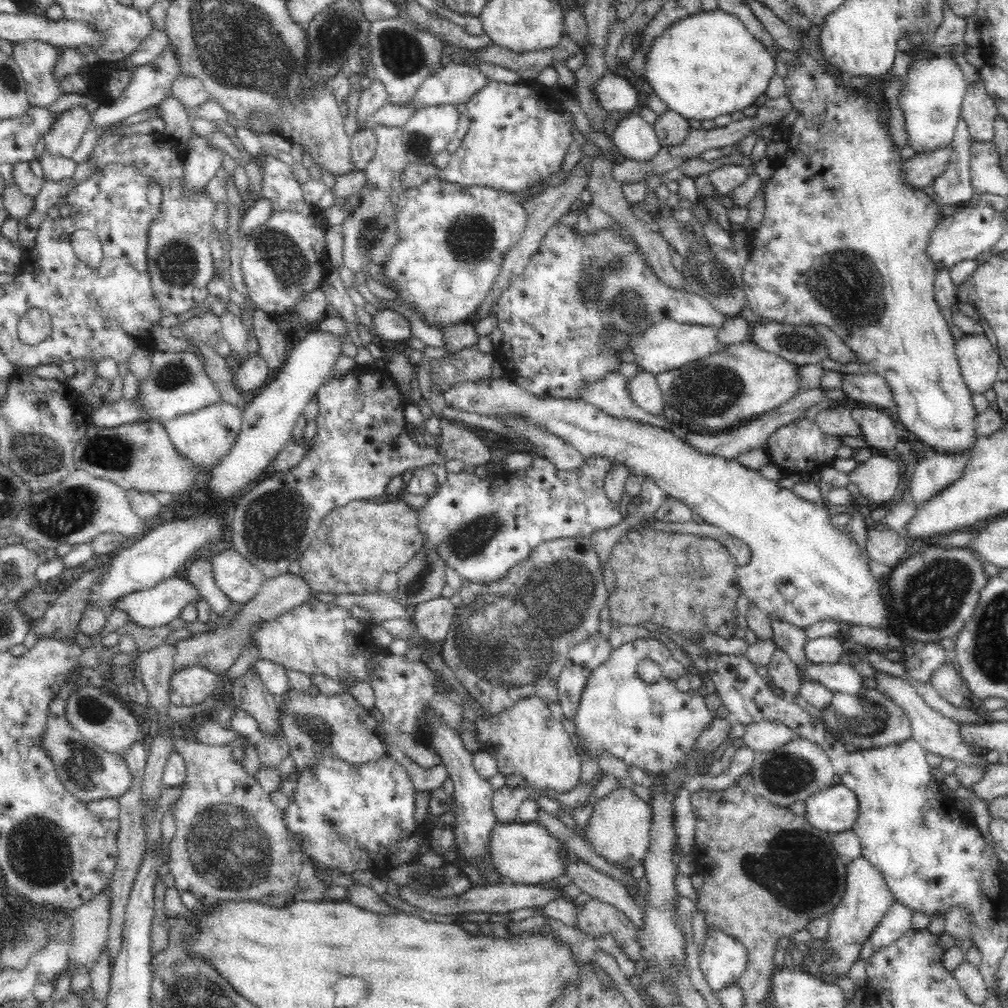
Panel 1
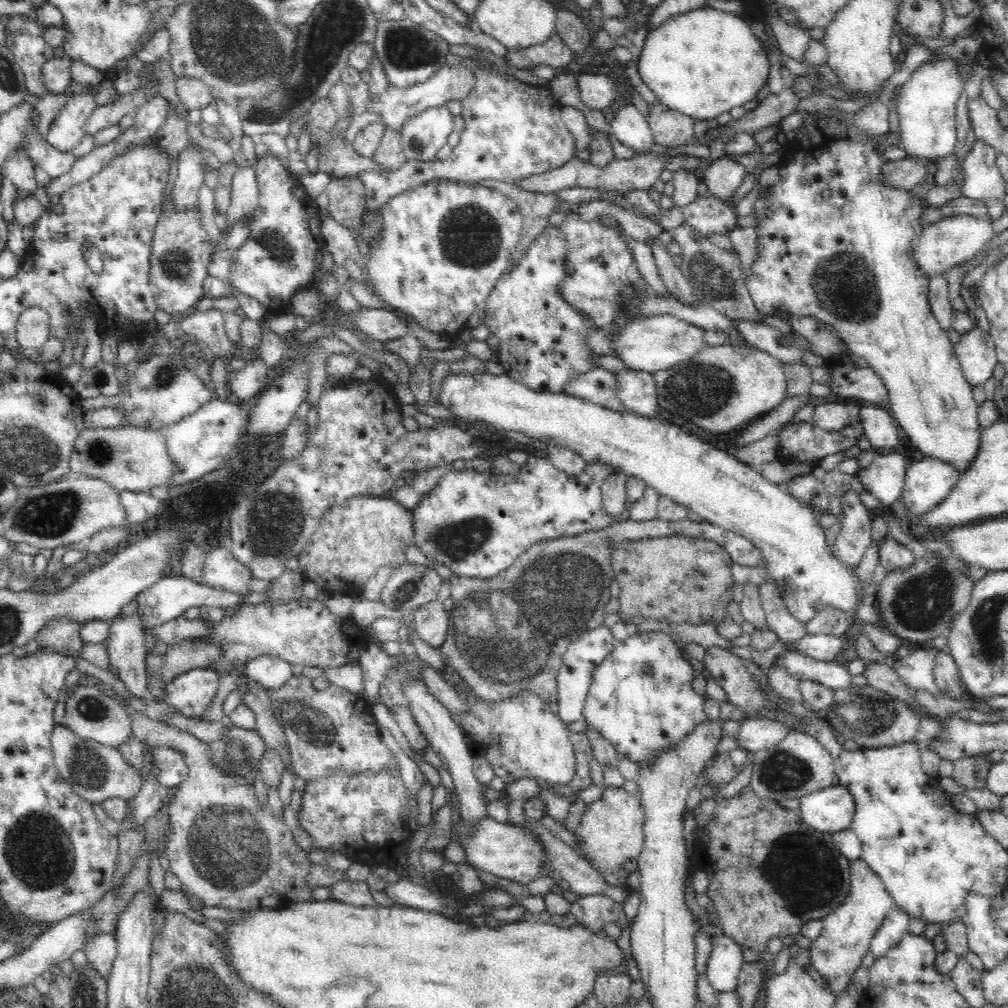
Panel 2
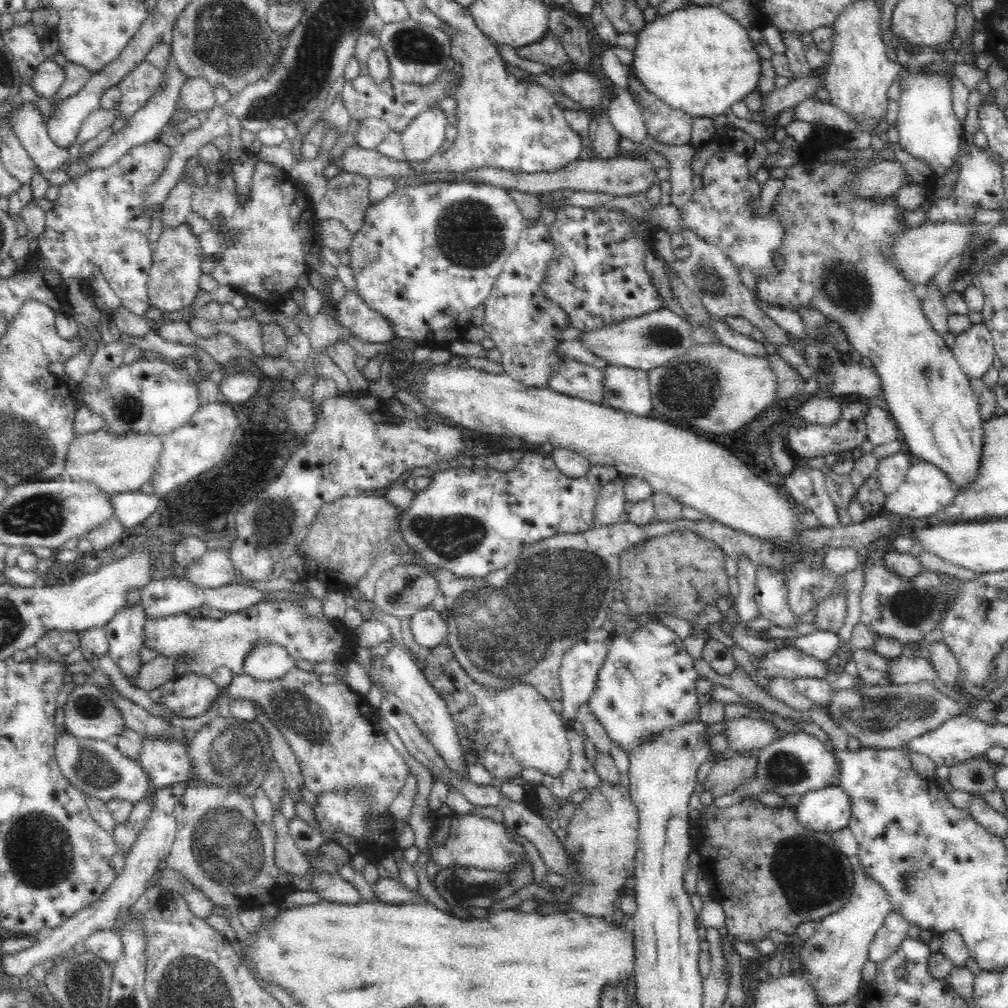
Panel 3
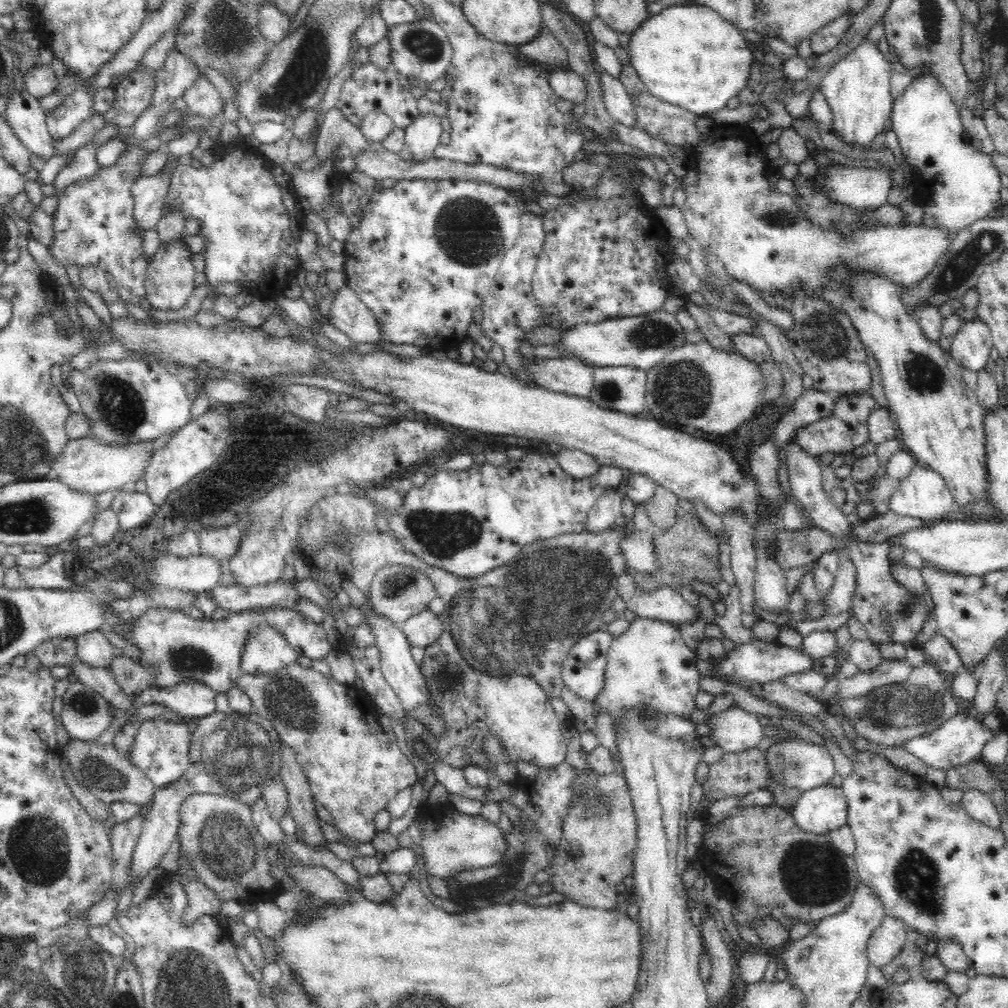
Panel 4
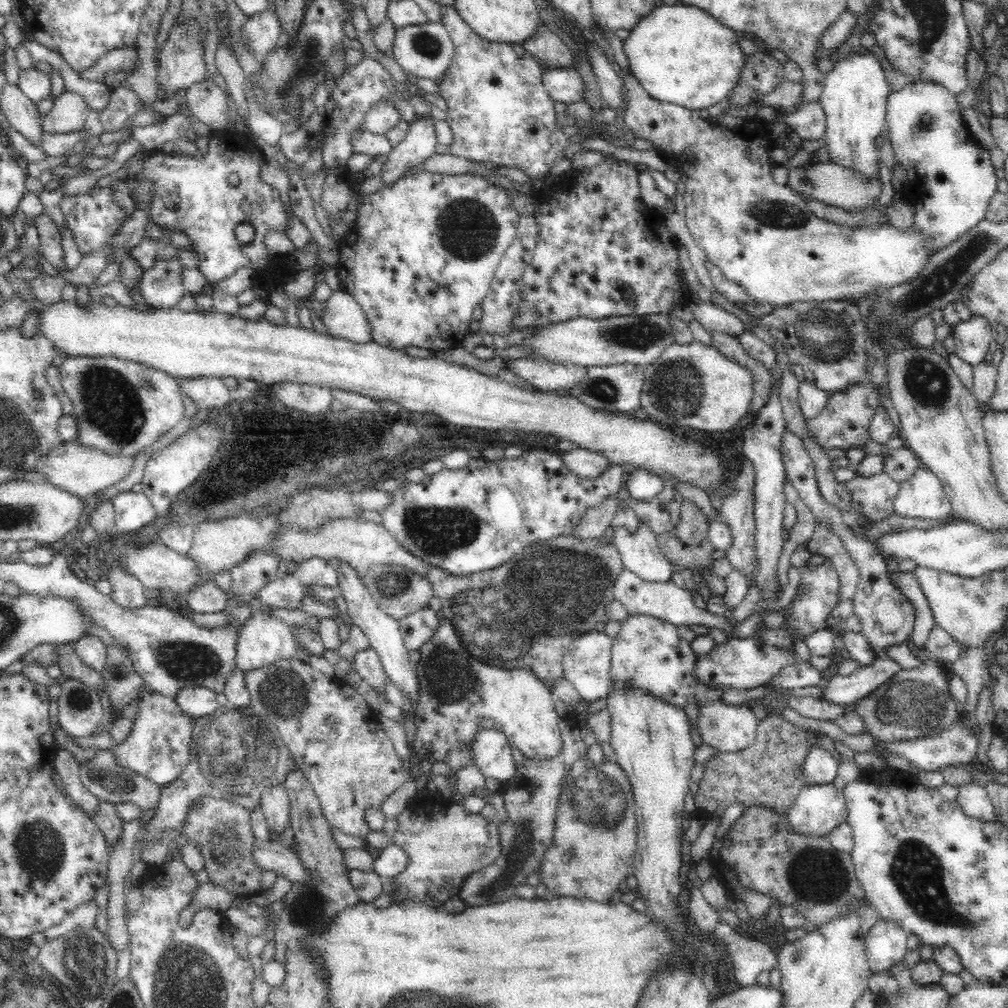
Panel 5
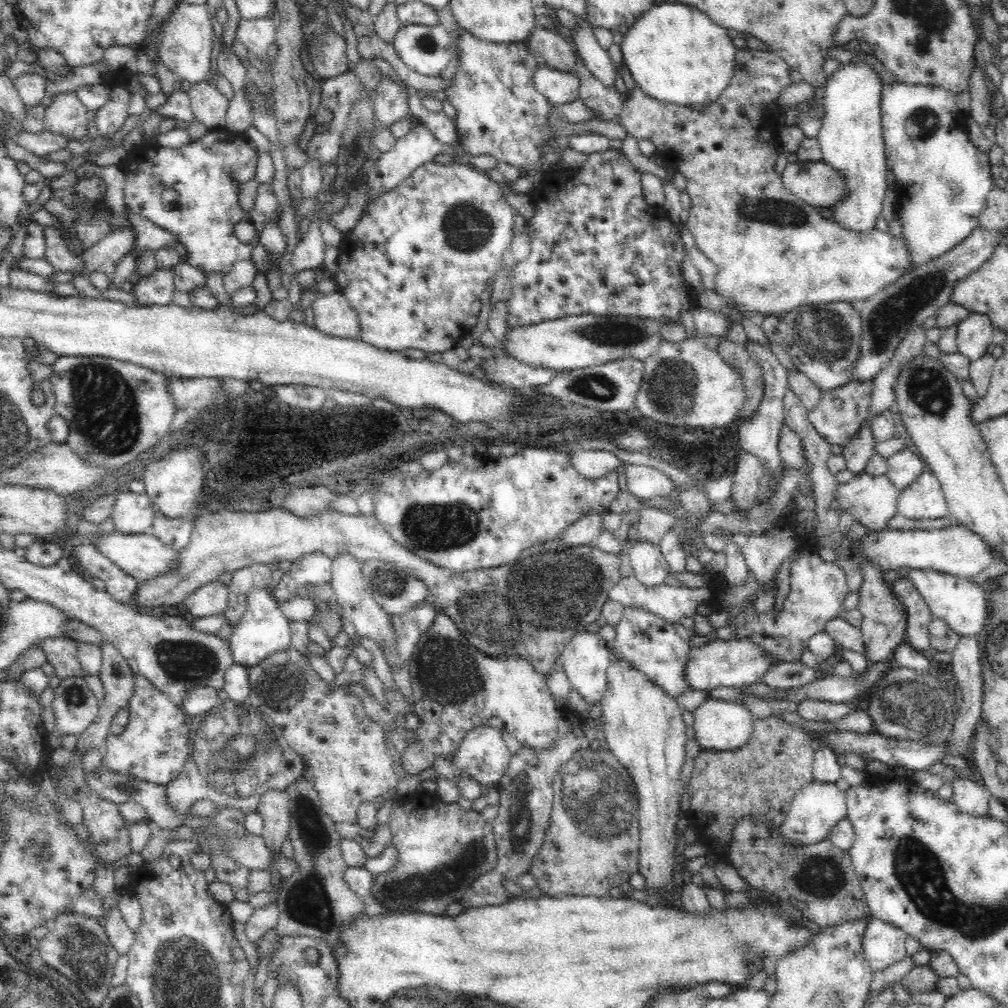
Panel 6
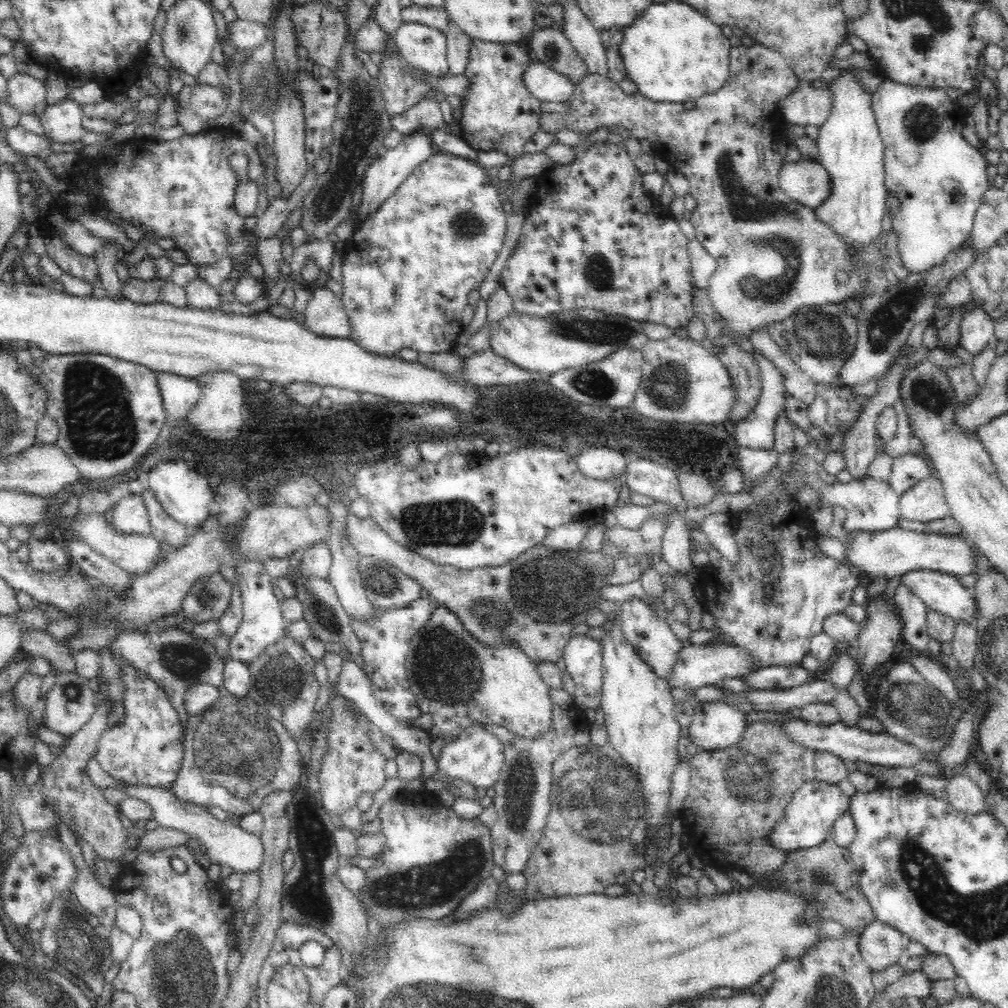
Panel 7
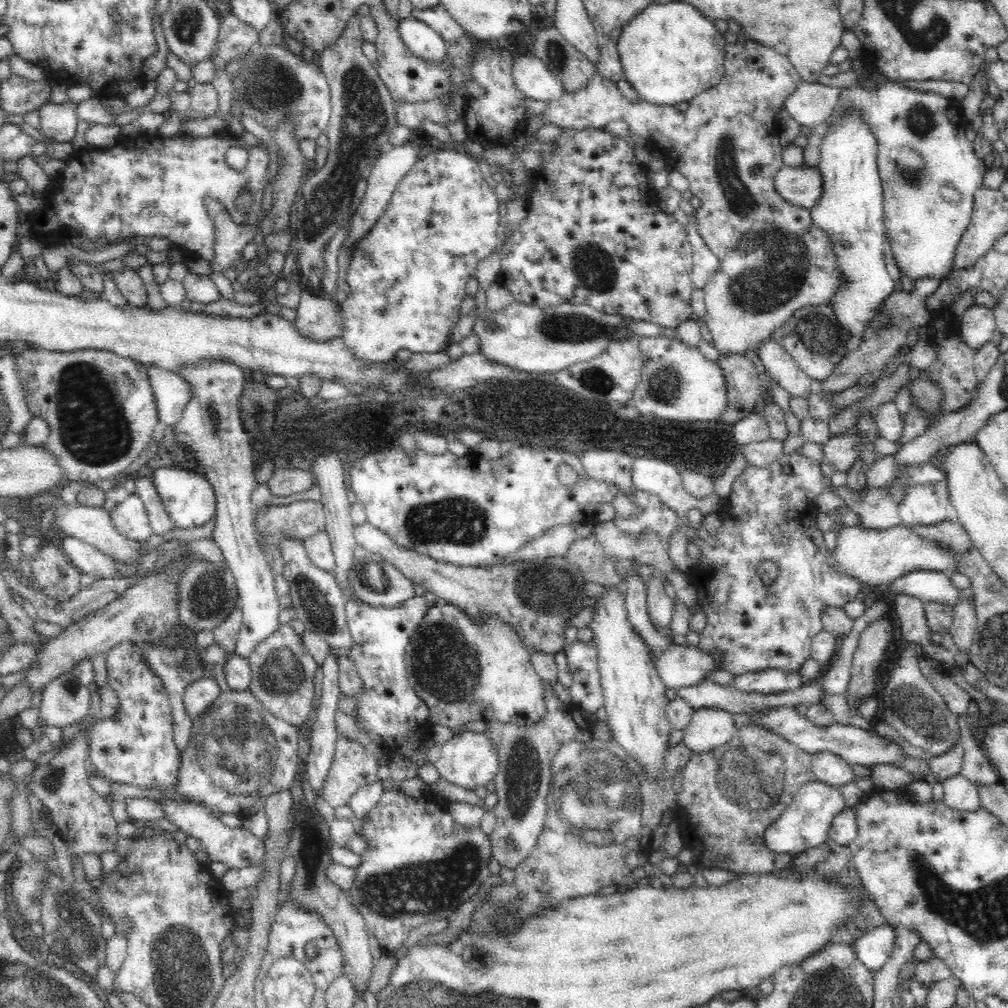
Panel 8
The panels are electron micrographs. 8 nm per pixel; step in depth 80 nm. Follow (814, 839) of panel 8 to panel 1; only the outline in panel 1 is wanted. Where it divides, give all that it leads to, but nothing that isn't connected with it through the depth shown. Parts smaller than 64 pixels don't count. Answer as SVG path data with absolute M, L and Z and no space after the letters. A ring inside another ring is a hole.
M836 783L815 792L805 803L806 820L814 829L828 834L853 830L859 813L859 802L855 792L845 784Z

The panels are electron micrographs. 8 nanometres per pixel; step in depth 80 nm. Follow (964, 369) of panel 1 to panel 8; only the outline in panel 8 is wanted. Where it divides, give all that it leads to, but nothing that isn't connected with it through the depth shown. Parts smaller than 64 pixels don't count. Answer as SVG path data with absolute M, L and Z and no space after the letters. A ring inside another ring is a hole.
M970 305L959 318L958 334L966 346L977 351L996 332L994 311L984 305Z

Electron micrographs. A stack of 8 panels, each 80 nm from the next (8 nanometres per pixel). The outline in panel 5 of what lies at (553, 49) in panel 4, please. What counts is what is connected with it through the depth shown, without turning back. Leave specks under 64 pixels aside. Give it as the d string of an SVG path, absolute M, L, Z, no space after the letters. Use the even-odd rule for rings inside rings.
M541 23L536 32L522 46L530 56L537 60L544 60L548 68L572 67L572 51L566 43L552 30L549 30L544 23Z

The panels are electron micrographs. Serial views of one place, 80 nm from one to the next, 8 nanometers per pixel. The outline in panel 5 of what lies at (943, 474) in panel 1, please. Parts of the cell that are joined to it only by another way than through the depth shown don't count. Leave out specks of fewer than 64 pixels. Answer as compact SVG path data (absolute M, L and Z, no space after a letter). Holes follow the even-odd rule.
M919 466L908 480L900 482L893 511L908 518L939 521L950 518L953 513L941 480L924 466Z

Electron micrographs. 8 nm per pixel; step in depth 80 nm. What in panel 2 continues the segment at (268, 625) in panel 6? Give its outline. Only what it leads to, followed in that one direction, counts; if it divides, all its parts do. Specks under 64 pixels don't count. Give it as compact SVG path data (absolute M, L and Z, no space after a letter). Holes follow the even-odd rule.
M258 655L247 660L245 665L244 674L270 690L282 688L295 671L284 659L270 655Z

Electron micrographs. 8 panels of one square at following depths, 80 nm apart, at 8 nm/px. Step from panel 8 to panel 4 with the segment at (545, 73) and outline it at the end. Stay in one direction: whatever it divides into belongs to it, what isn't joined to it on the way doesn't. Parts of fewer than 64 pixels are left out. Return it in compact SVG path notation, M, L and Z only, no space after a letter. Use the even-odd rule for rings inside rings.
M572 69L558 72L550 70L547 79L558 98L566 98L566 100L574 102L579 109L582 107L587 97L587 84L577 72Z

